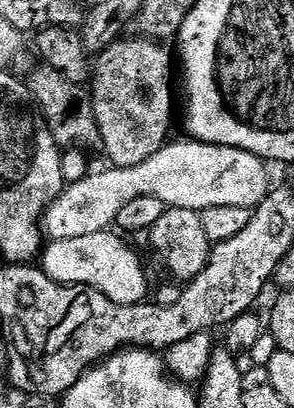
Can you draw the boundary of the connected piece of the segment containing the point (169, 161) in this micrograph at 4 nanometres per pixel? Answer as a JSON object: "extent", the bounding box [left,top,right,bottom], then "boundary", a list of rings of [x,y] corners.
{"extent":[42,141,269,242],"boundary":[[[168,141],[167,145],[153,152],[149,160],[136,166],[106,168],[107,170],[101,171],[100,174],[91,172],[81,181],[70,183],[43,214],[42,233],[47,233],[51,242],[77,240],[77,236],[93,236],[93,232],[108,229],[114,223],[117,212],[121,212],[121,208],[125,208],[129,200],[137,200],[137,196],[157,196],[157,200],[161,200],[169,208],[189,208],[200,212],[209,208],[254,208],[263,201],[269,189],[266,170],[268,167],[264,159],[237,148],[214,146],[211,142],[186,141]]]}

